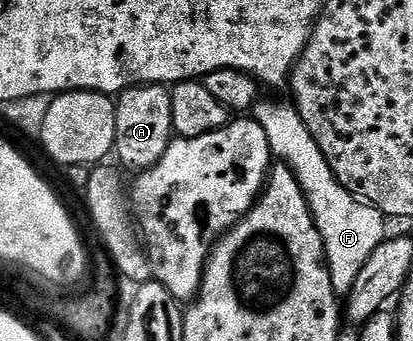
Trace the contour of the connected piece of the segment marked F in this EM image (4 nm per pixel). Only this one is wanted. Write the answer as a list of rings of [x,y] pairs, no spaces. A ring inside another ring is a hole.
[[[256,102],[253,117],[265,129],[265,137],[269,137],[272,156],[290,167],[301,185],[311,216],[315,218],[315,224],[321,233],[333,289],[336,295],[345,297],[353,289],[353,281],[357,281],[361,265],[369,261],[369,253],[373,253],[373,249],[377,249],[377,245],[381,245],[388,234],[387,227],[383,224],[385,216],[371,204],[356,199],[335,180],[333,169],[329,169],[329,161],[325,161],[317,141],[313,141],[313,133],[309,133],[299,112],[290,102],[263,102]]]

